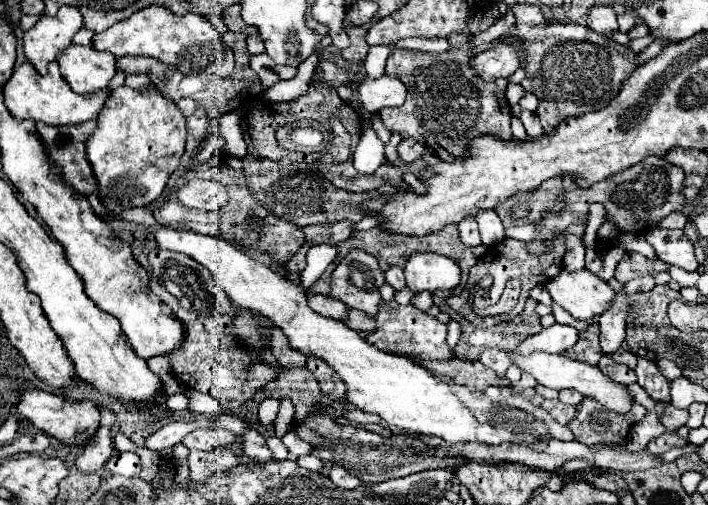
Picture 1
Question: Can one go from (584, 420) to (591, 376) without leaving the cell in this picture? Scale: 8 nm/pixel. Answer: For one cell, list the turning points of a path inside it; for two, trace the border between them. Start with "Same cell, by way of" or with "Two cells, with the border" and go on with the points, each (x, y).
Two cells, with the border (584, 397), (595, 399), (605, 408), (622, 415), (630, 413), (635, 403)

